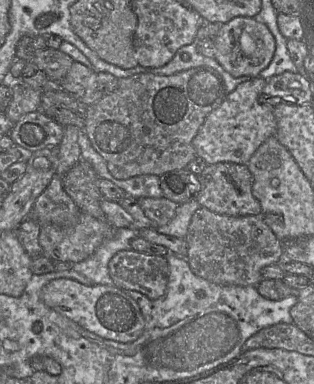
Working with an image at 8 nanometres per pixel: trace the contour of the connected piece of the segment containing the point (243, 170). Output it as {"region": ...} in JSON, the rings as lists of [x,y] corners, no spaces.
{"region":[[[219,162],[207,164],[197,176],[198,192],[196,200],[200,206],[212,212],[230,216],[258,215],[261,212],[260,202],[252,193],[253,176],[246,164]]]}

